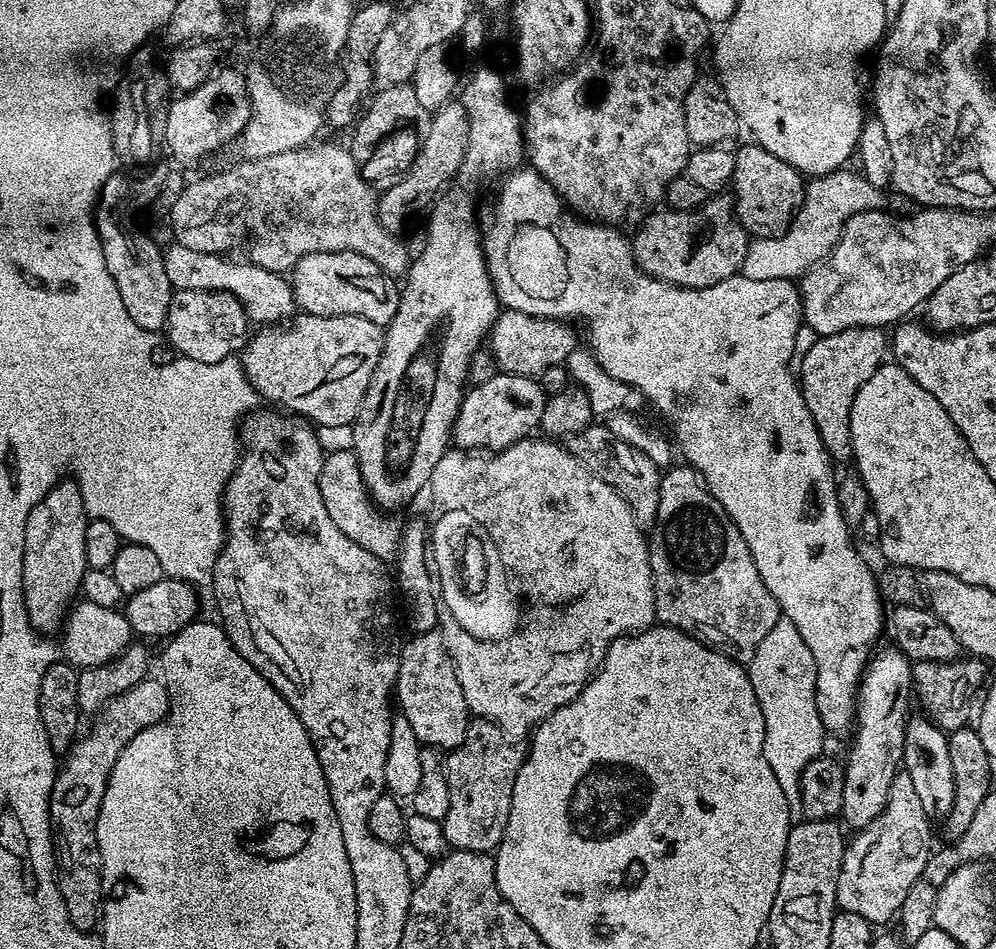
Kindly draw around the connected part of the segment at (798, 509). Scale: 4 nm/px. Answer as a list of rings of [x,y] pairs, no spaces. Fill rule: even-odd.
[[[521,166],[511,174],[503,177],[504,185],[488,212],[488,217],[482,220],[482,243],[484,245],[484,261],[488,264],[488,277],[496,290],[496,297],[505,309],[541,316],[547,320],[563,320],[577,322],[588,320],[588,340],[596,360],[604,368],[607,375],[631,386],[644,396],[668,419],[672,432],[676,435],[675,447],[684,455],[683,463],[693,468],[700,475],[708,493],[726,510],[726,514],[738,526],[742,538],[746,538],[746,546],[752,555],[754,566],[758,566],[758,574],[762,574],[762,582],[766,582],[766,590],[778,602],[783,619],[794,622],[798,634],[802,634],[802,642],[814,654],[816,663],[816,705],[820,720],[824,724],[825,733],[840,736],[843,732],[851,733],[856,719],[856,698],[858,685],[868,661],[877,647],[876,639],[880,631],[886,628],[886,608],[880,598],[880,586],[874,572],[868,569],[868,564],[856,553],[852,545],[853,533],[843,520],[843,512],[839,506],[837,492],[838,476],[832,473],[834,461],[824,448],[822,438],[814,426],[814,418],[810,418],[810,410],[806,410],[806,402],[800,393],[797,373],[788,363],[797,355],[796,331],[802,328],[804,301],[802,292],[791,279],[755,281],[743,274],[737,274],[718,282],[709,288],[677,288],[669,286],[664,280],[655,280],[647,275],[636,263],[636,253],[632,251],[629,237],[624,237],[619,227],[593,222],[581,218],[569,210],[559,194],[531,166]]]

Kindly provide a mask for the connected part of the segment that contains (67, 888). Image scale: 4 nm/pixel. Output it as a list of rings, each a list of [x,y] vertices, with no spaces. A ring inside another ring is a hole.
[[[146,678],[142,682],[130,686],[130,690],[115,696],[103,712],[95,717],[96,725],[88,733],[85,731],[63,757],[52,787],[52,797],[48,809],[52,812],[54,825],[54,859],[58,869],[60,893],[66,902],[66,914],[70,918],[70,922],[74,922],[74,926],[81,930],[92,930],[88,928],[94,927],[95,924],[97,927],[102,916],[104,891],[100,877],[100,851],[96,837],[96,823],[102,806],[102,798],[106,794],[108,779],[114,770],[114,764],[118,762],[118,754],[122,754],[122,750],[130,740],[142,730],[146,730],[148,726],[154,726],[159,720],[163,720],[168,712],[168,690],[159,679],[152,679]]]

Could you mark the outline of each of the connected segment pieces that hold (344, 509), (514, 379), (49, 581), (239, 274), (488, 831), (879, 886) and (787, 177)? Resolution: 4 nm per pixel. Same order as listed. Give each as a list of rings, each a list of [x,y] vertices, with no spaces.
[[[349,450],[325,455],[320,475],[320,489],[322,500],[326,502],[326,514],[334,518],[334,526],[338,526],[338,530],[342,530],[346,538],[358,542],[362,550],[370,550],[370,554],[385,562],[391,561],[399,553],[402,532],[392,525],[392,520],[388,517],[391,515],[385,514],[374,503],[361,476],[360,464],[356,460],[355,452]]]
[[[498,372],[486,384],[471,387],[465,393],[453,428],[453,443],[462,450],[504,451],[539,427],[546,400],[535,377]]]
[[[75,482],[55,484],[46,498],[30,510],[24,535],[22,586],[28,620],[41,634],[52,634],[48,632],[56,627],[57,631],[65,623],[74,601],[81,595],[84,574],[89,569],[84,541],[89,519],[84,510],[80,486]]]
[[[173,243],[164,252],[166,278],[170,278],[173,289],[181,292],[186,290],[230,292],[234,298],[244,303],[249,321],[256,326],[279,325],[297,311],[296,296],[292,293],[292,285],[281,273],[271,272],[251,262],[238,264],[234,260],[224,259],[228,258],[214,252],[190,250],[190,246]]]
[[[476,718],[469,723],[466,738],[447,753],[450,808],[442,827],[445,841],[453,849],[492,854],[500,847],[512,809],[514,782],[526,755],[516,744],[494,721]]]
[[[900,771],[894,778],[886,810],[869,828],[857,831],[853,835],[856,837],[847,841],[842,870],[838,874],[836,902],[839,911],[859,914],[873,926],[887,920],[895,921],[910,888],[918,882],[918,876],[926,870],[926,862],[932,857],[932,828],[933,821],[928,819],[926,810],[922,810],[910,774]]]
[[[747,143],[735,149],[734,174],[730,181],[736,219],[749,237],[778,239],[786,234],[797,210],[803,204],[806,180],[798,170],[794,170],[794,166],[782,162],[782,158],[774,158],[774,154],[770,154],[770,150],[766,150],[761,144]]]

